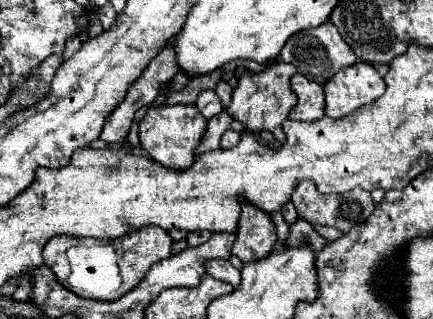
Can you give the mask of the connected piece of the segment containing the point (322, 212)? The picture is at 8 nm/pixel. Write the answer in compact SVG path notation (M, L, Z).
M302 180L302 184L298 184L298 188L294 190L292 194L292 204L296 206L298 210L298 216L314 226L334 226L338 228L340 232L348 232L350 228L354 228L356 224L360 222L366 222L370 212L374 212L374 202L372 202L372 196L370 192L362 190L362 188L356 188L356 190L350 190L350 192L344 192L342 196L322 196L314 182L312 180Z

